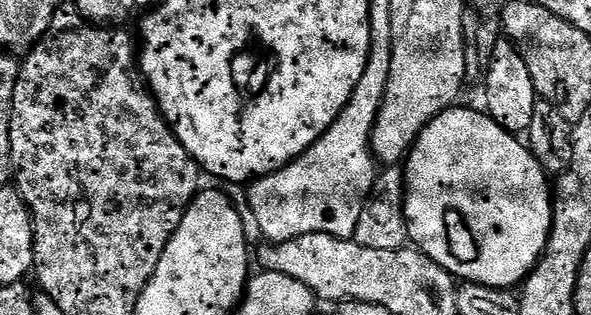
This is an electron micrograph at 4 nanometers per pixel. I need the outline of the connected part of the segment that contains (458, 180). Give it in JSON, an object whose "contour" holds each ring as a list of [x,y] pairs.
{"contour":[[[452,106],[446,108],[437,118],[428,121],[419,132],[414,143],[405,156],[405,195],[403,198],[403,217],[407,220],[407,234],[410,243],[418,251],[422,252],[427,259],[433,261],[436,269],[448,272],[451,276],[456,276],[459,282],[477,284],[485,288],[498,288],[506,290],[514,286],[522,285],[527,279],[528,272],[535,267],[535,263],[543,255],[544,241],[535,240],[535,216],[531,213],[531,200],[523,193],[523,180],[544,179],[545,173],[531,155],[531,149],[522,139],[516,138],[512,133],[507,132],[497,122],[493,122],[486,111],[474,112],[471,108],[459,108]]]}

